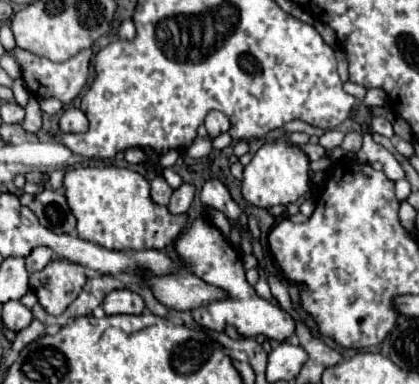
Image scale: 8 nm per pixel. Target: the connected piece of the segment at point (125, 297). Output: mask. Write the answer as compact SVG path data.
M111 291L105 301L103 301L103 309L107 315L119 315L119 313L143 313L145 303L143 299L133 293L133 291Z

